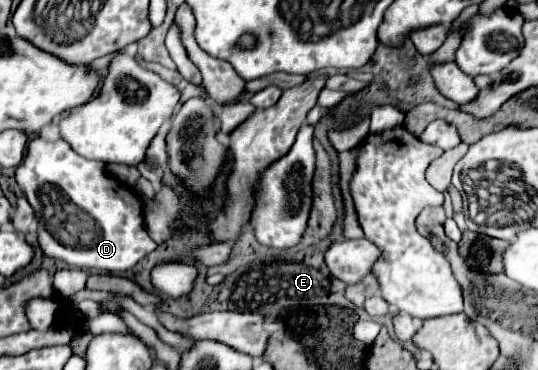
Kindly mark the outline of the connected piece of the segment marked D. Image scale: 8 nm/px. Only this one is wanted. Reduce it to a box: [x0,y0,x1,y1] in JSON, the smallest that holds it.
[16,137,156,273]

